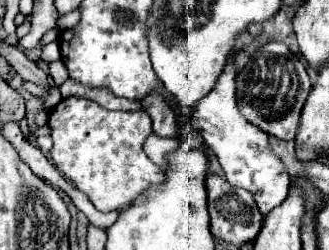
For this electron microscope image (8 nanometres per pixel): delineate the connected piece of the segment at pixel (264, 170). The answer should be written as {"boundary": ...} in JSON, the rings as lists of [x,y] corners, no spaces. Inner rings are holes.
{"boundary":[[[235,57],[229,61],[229,67],[221,73],[221,79],[217,81],[217,87],[201,99],[201,103],[195,109],[193,125],[199,129],[201,137],[205,139],[205,145],[217,155],[225,179],[233,187],[243,187],[247,191],[253,191],[257,205],[261,207],[261,213],[267,215],[273,207],[281,205],[289,193],[291,177],[283,165],[283,161],[273,153],[269,135],[261,131],[257,125],[247,123],[247,119],[237,109],[235,99]]]}

